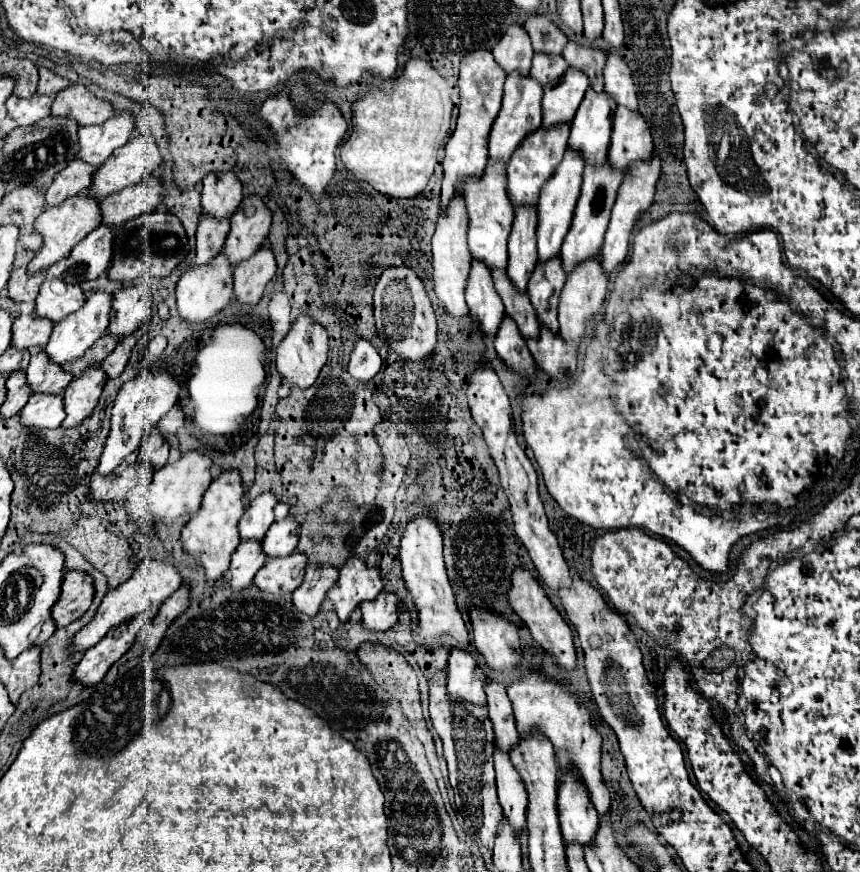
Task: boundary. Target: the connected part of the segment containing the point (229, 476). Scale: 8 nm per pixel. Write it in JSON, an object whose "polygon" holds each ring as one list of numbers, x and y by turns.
{"polygon":[[226,471,218,479,212,481,208,491,204,493,200,511,182,529,184,551,190,557,194,557,196,561,200,561,200,565,206,571,208,581,218,581,228,571,230,557,240,543,240,535,238,535,236,525,238,525,238,519,242,517,242,513,244,513,244,493,242,493,240,473]]}

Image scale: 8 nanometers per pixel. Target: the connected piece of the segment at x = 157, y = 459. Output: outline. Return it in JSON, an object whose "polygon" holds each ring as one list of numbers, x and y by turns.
{"polygon":[[150,427,146,437,142,439,138,463,150,463,154,469,160,469,168,463,168,449,170,447,162,433,156,427]]}

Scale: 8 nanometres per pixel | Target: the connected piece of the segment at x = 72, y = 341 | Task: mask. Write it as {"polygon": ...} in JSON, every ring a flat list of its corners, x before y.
{"polygon":[[88,293,86,295,86,305,80,311,76,311,72,315,68,315,66,319,62,319,54,327,54,331,50,335,50,343,44,349,44,353,48,355,48,361,54,361,56,365,62,367,62,365,66,365,66,363,70,363,74,359,80,359,86,353,86,349,92,347,92,343,106,331,108,313,110,313,110,301,112,301,112,295]]}

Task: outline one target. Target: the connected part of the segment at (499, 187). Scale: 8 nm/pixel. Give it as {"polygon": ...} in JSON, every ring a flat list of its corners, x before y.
{"polygon":[[486,165,486,173,480,179,472,179,464,183,462,195,466,201,466,211,468,211,468,249,470,255,478,261,482,261,490,271,506,271,506,241,508,233,512,229,514,221,514,211,512,205,506,197,506,167,504,165]]}

